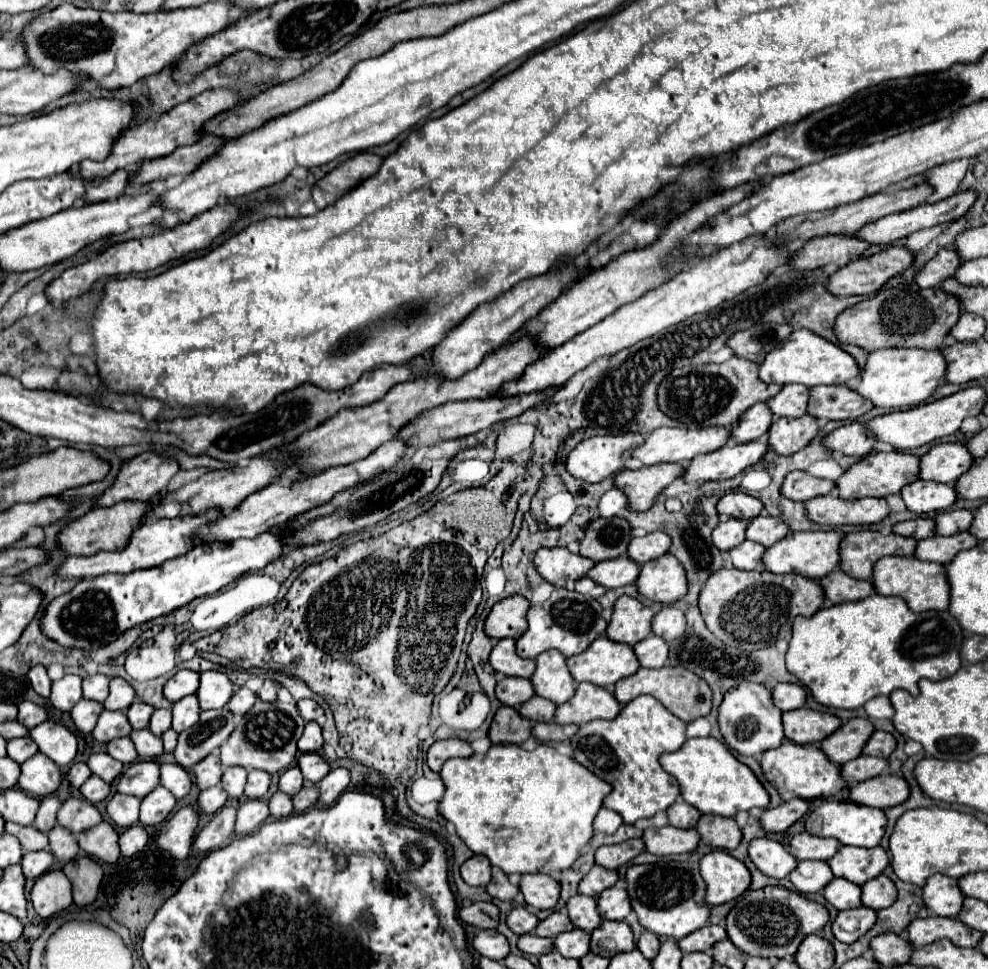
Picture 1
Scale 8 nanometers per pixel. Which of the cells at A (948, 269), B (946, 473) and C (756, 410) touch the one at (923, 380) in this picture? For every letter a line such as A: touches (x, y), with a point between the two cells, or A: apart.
A: apart
B: apart
C: apart

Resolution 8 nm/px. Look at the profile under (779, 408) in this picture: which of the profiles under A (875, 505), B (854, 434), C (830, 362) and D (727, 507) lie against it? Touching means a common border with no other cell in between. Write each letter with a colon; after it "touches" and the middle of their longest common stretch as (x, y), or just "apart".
A: apart
B: apart
C: touches (796, 383)
D: apart

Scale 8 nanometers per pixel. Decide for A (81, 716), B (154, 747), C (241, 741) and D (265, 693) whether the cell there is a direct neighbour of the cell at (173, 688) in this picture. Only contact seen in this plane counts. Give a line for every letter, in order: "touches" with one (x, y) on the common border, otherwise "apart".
A: apart
B: apart
C: apart
D: apart

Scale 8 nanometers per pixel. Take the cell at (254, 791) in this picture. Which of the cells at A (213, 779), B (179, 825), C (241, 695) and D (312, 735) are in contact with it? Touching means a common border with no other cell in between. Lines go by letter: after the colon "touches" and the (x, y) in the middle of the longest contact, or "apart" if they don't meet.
A: apart
B: apart
C: apart
D: apart

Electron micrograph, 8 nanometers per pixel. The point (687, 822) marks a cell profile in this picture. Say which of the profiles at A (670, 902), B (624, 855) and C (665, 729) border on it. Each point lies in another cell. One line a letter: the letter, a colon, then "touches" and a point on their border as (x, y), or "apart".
A: apart
B: apart
C: touches (672, 804)

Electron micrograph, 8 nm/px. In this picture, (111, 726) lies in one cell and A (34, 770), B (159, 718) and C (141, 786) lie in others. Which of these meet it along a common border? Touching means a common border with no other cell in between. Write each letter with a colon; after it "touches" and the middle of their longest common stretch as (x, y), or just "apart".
A: apart
B: apart
C: apart

